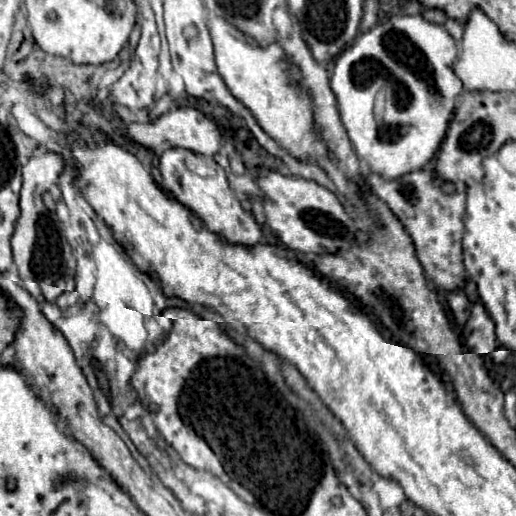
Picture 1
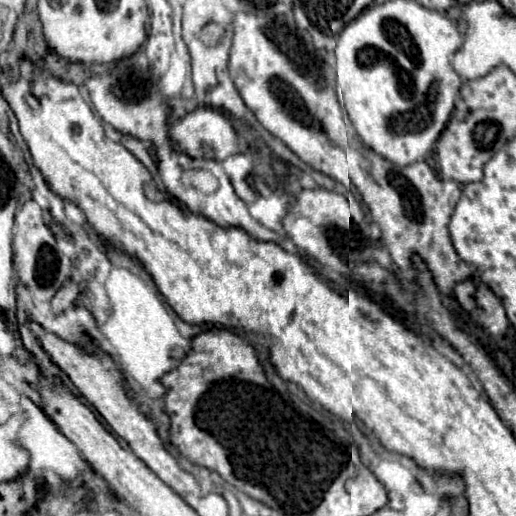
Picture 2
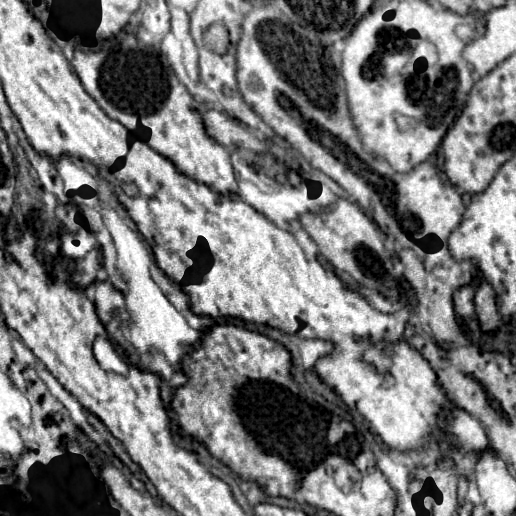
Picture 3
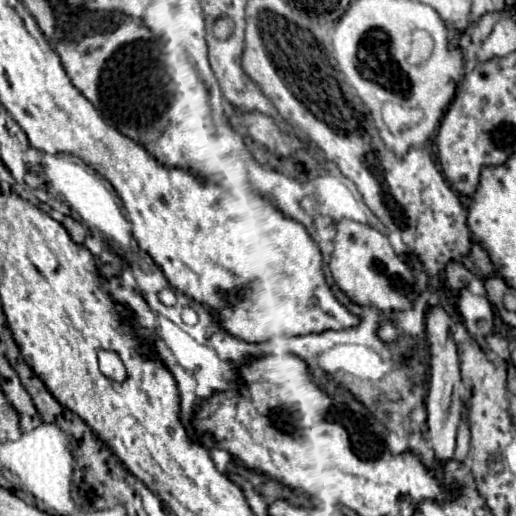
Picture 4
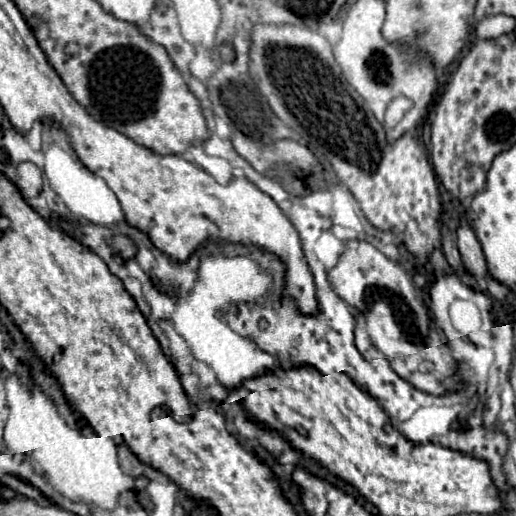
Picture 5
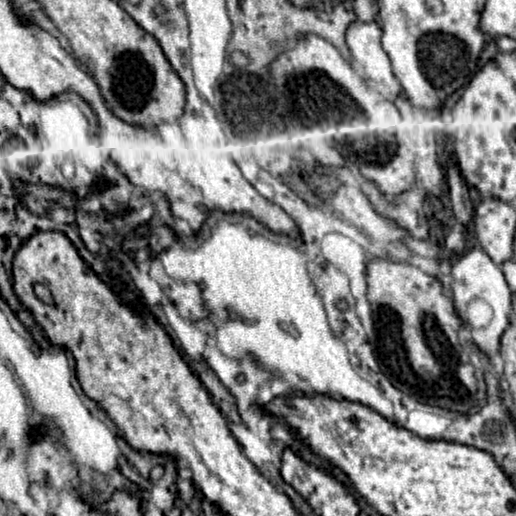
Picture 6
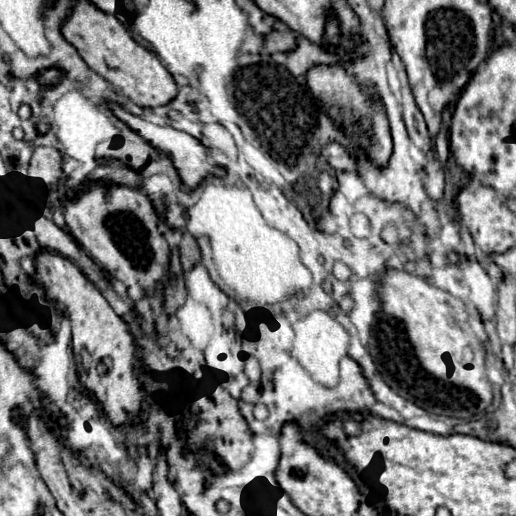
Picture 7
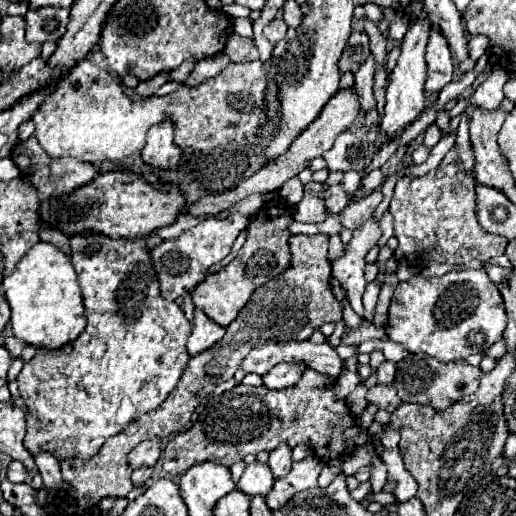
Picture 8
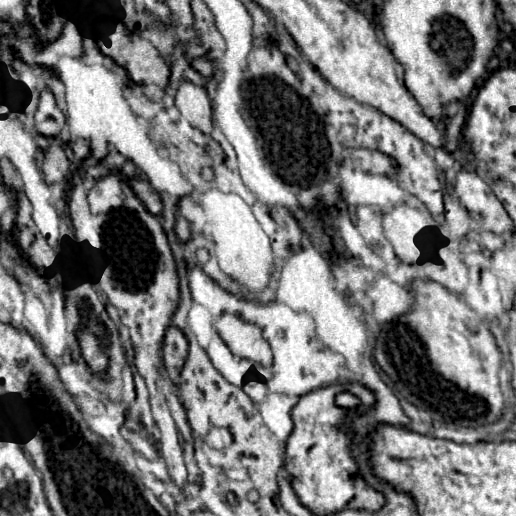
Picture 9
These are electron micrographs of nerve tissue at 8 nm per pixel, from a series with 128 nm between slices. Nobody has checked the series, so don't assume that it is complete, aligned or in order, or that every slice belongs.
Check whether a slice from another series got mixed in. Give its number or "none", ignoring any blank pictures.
8

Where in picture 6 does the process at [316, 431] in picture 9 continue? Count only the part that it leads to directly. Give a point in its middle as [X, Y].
[330, 499]

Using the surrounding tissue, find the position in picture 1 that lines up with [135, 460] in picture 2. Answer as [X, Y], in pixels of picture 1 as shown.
[137, 449]

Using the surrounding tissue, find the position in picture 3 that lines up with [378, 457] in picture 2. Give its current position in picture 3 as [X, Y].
[373, 465]

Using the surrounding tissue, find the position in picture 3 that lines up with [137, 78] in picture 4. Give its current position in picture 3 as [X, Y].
[135, 77]

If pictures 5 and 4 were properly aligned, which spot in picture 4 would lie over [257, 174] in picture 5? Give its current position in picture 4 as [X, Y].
[260, 166]

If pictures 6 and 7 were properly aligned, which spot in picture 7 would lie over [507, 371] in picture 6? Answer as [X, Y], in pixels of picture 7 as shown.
[503, 373]

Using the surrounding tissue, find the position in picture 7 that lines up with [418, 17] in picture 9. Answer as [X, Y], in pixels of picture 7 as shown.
[419, 5]

